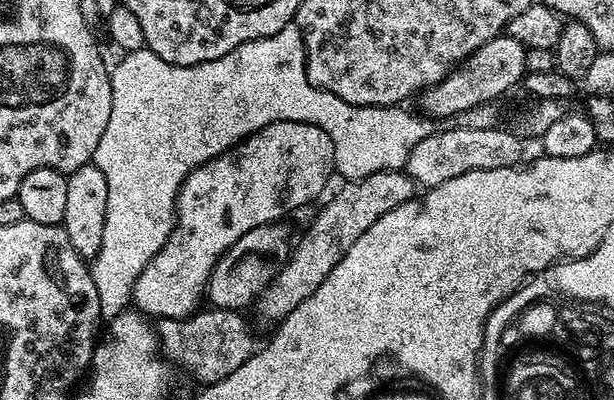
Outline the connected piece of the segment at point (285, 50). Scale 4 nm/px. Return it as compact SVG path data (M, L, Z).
M295 23L278 30L278 34L246 42L222 58L194 66L178 66L166 62L147 46L137 52L125 52L119 58L121 60L117 62L116 68L114 64L110 72L110 120L106 122L106 130L102 130L102 138L98 141L94 157L96 168L106 174L108 191L102 246L90 264L94 286L98 290L100 315L105 321L114 319L133 303L133 286L154 254L162 250L176 224L178 197L185 178L198 166L210 162L258 130L279 120L306 122L326 130L326 134L332 136L337 153L342 154L345 181L370 178L370 174L379 172L401 171L408 163L410 150L414 150L422 138L430 138L434 130L431 119L411 116L407 107L358 106L342 102L342 98L313 86L304 65L304 35Z

